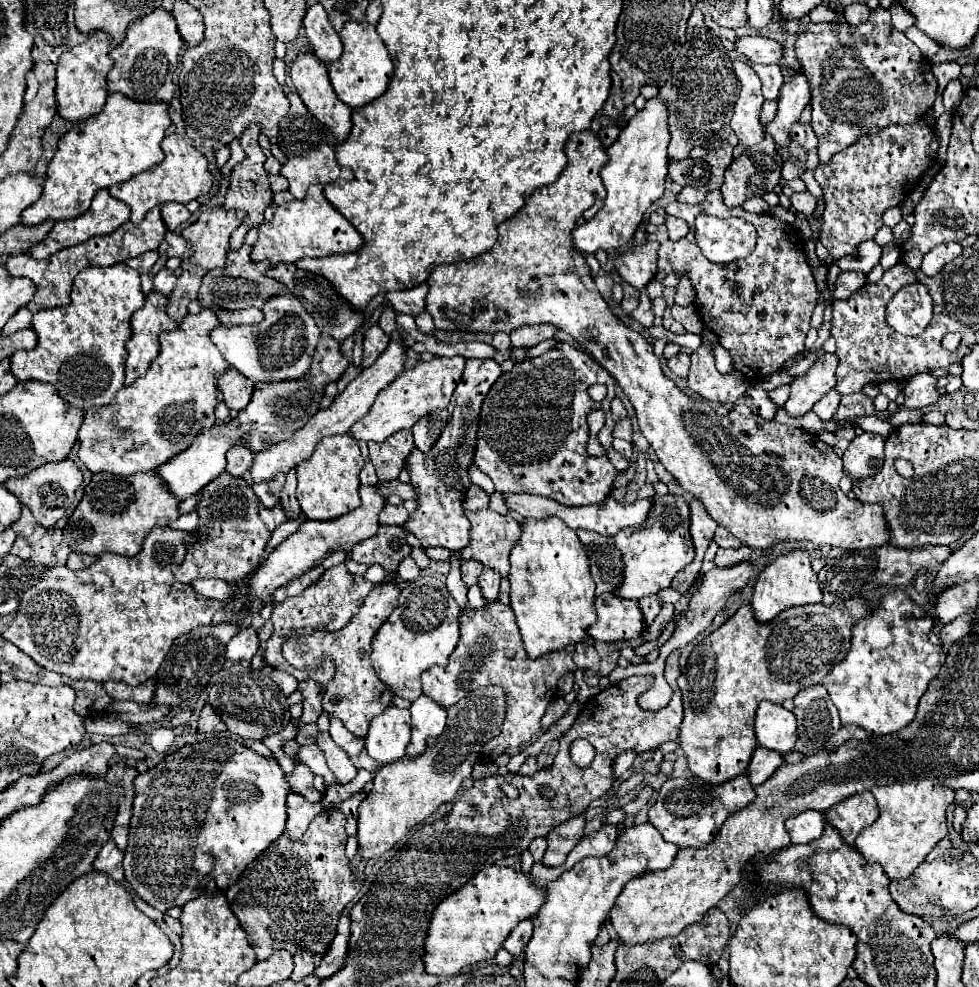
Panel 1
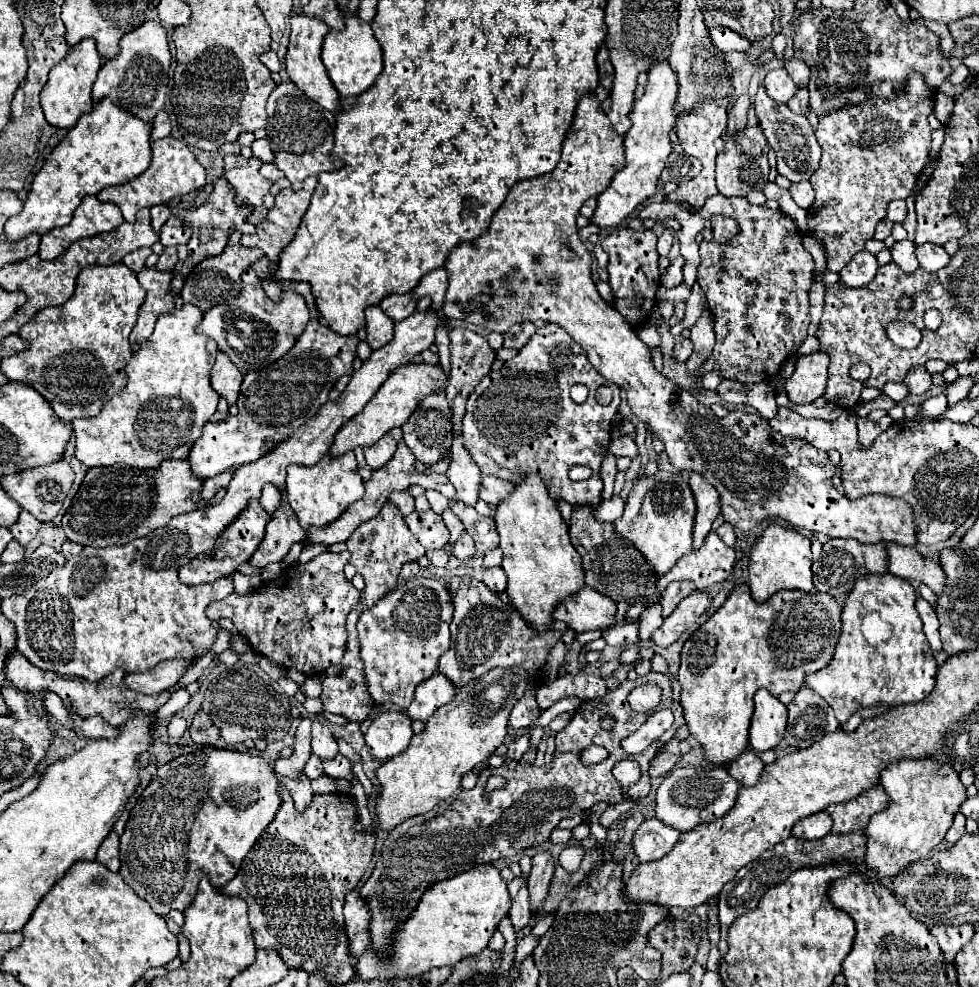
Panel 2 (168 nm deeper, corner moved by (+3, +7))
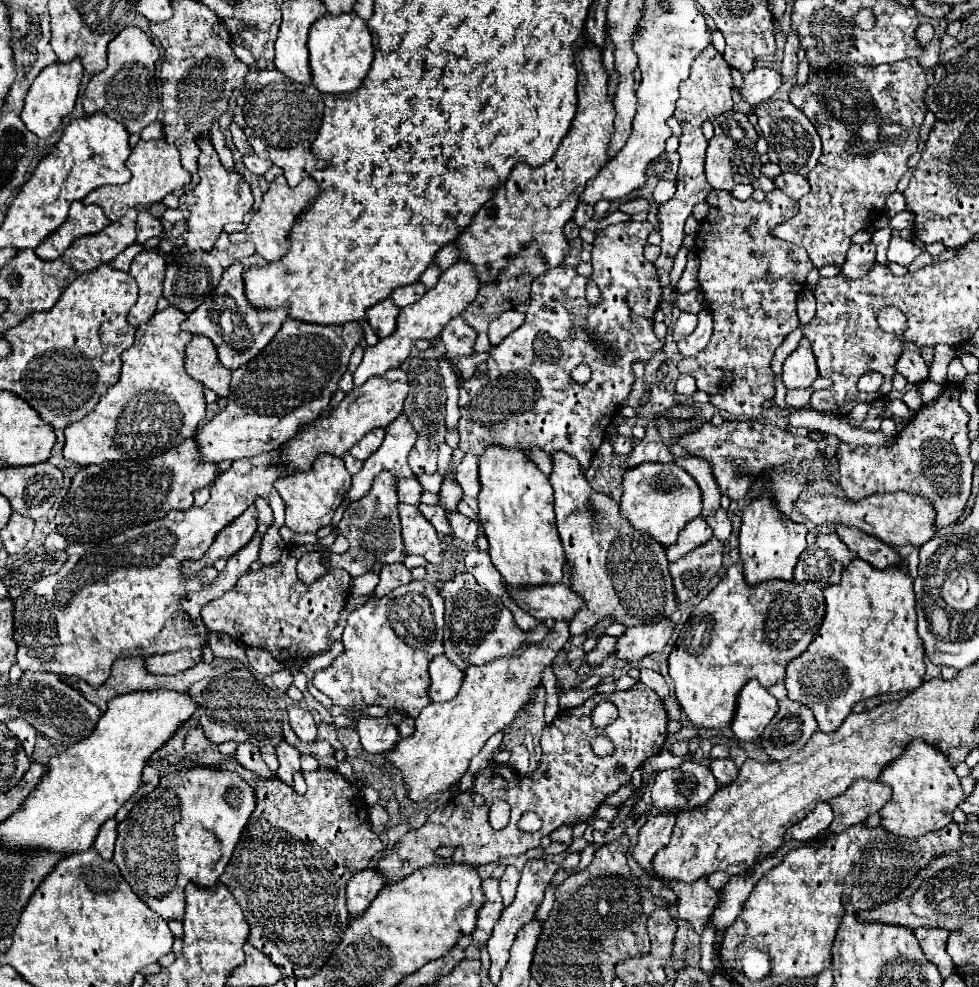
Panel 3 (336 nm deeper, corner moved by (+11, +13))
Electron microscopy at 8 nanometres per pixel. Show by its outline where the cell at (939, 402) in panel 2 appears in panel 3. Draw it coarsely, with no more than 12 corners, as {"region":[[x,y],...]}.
{"region":[[921,382],[923,404],[937,400],[943,390],[941,384]]}

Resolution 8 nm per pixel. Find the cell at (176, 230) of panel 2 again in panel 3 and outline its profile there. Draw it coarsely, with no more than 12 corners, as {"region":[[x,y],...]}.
{"region":[[166,209],[163,220],[169,224],[187,221],[188,210]]}

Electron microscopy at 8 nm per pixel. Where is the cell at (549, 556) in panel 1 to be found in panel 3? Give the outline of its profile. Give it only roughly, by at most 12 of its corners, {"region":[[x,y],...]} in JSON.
{"region":[[479,456],[479,520],[511,588],[565,580],[549,478]]}

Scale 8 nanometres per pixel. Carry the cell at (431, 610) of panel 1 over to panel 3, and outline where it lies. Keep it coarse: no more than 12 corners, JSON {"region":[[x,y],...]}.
{"region":[[427,580],[369,596],[313,684],[341,708],[417,718],[444,653]]}

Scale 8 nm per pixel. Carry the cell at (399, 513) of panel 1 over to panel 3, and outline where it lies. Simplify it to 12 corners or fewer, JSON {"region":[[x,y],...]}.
{"region":[[399,478],[399,502],[419,504],[423,488],[417,478]]}

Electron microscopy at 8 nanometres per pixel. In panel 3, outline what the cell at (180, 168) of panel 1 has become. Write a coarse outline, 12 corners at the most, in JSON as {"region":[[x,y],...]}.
{"region":[[165,138],[139,140],[123,186],[101,186],[97,204],[111,222],[131,206],[161,202],[191,184],[179,150]]}

